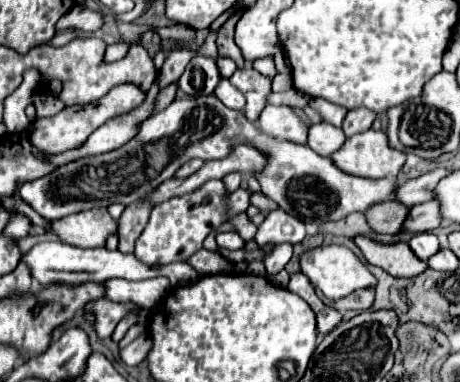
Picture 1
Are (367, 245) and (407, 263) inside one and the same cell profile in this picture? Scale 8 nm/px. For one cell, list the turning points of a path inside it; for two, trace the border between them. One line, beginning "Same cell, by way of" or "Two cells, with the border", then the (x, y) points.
Same cell, by way of (387, 253)

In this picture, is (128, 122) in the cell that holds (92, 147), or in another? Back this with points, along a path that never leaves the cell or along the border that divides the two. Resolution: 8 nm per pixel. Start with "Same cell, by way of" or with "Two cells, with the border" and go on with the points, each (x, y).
Same cell, by way of (109, 135)

